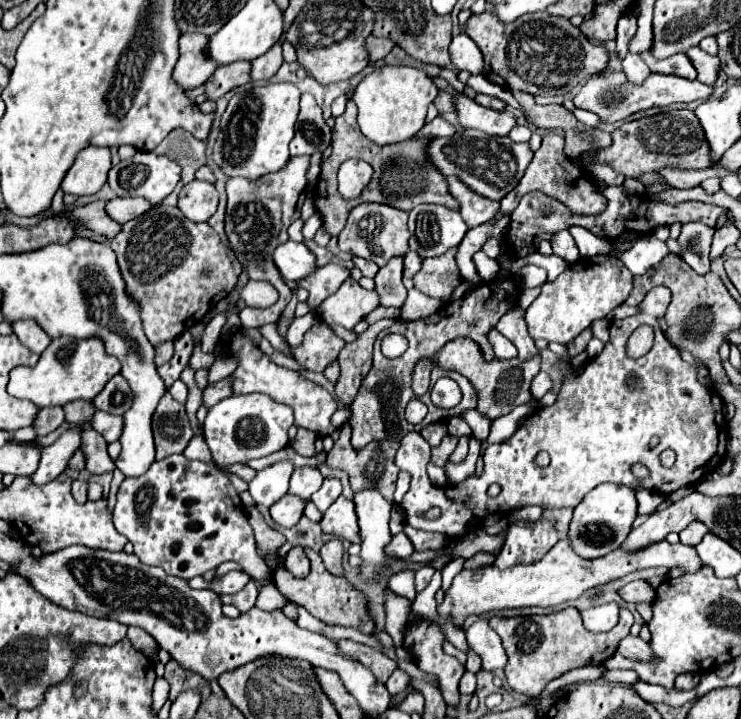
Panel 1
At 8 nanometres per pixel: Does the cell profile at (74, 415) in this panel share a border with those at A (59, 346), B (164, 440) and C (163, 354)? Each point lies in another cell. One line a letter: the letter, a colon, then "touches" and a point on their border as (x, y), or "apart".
A: touches (76, 400)
B: apart
C: apart

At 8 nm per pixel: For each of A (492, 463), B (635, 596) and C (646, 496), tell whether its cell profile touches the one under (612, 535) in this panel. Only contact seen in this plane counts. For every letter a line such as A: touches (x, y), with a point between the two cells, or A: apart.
A: touches (601, 483)
B: apart
C: touches (637, 503)

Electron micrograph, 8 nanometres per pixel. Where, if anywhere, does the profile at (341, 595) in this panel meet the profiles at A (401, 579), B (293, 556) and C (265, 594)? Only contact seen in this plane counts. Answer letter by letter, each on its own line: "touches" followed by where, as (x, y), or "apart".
A: apart
B: touches (309, 566)
C: touches (279, 590)

